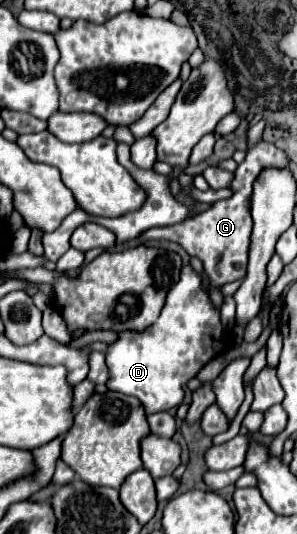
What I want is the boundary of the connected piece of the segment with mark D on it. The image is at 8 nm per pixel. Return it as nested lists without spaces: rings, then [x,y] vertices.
[[[186,264],[180,280],[166,296],[160,318],[144,332],[118,332],[118,340],[108,344],[106,366],[110,378],[106,386],[108,390],[136,396],[148,414],[168,412],[170,408],[182,404],[188,380],[192,380],[212,358],[226,352],[228,342],[230,340],[226,338],[220,322],[220,310],[212,306],[208,290],[202,284],[202,276]]]

